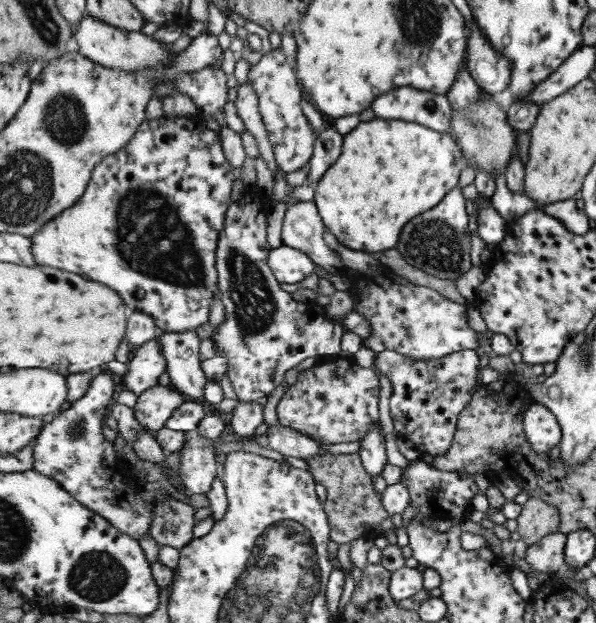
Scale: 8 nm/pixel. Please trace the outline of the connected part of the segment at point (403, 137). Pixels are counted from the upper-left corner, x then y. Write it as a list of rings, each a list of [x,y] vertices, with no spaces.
[[[371,120],[359,124],[345,136],[341,158],[315,184],[314,204],[322,216],[327,233],[341,245],[361,252],[383,252],[395,248],[401,240],[403,226],[415,216],[433,210],[459,184],[465,164],[463,147],[449,133],[437,132],[423,124],[406,120]]]

